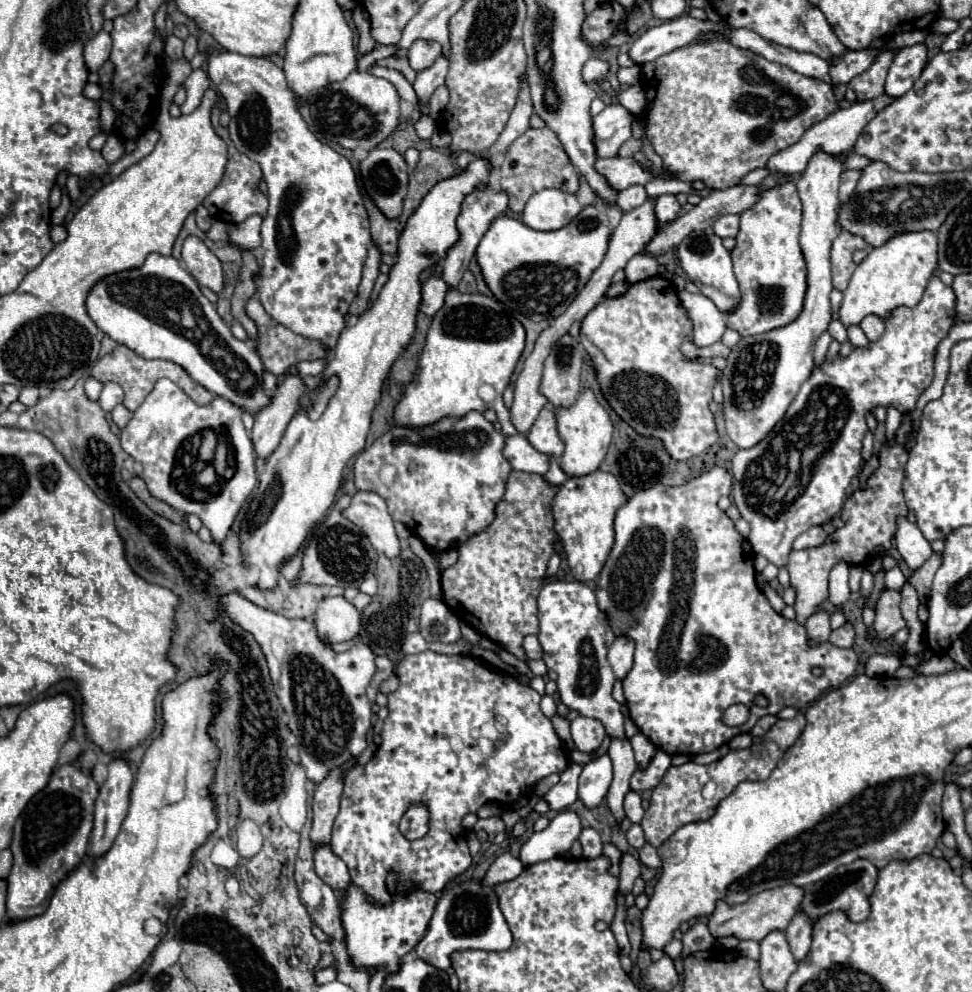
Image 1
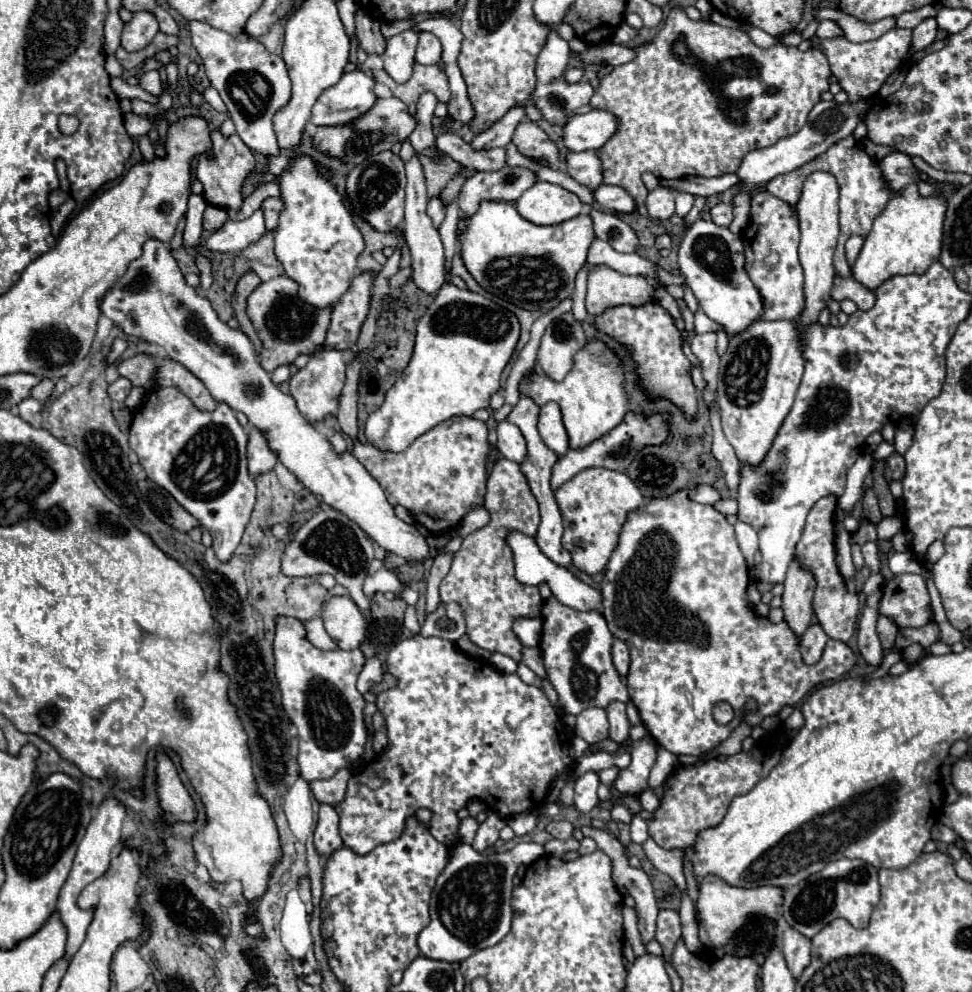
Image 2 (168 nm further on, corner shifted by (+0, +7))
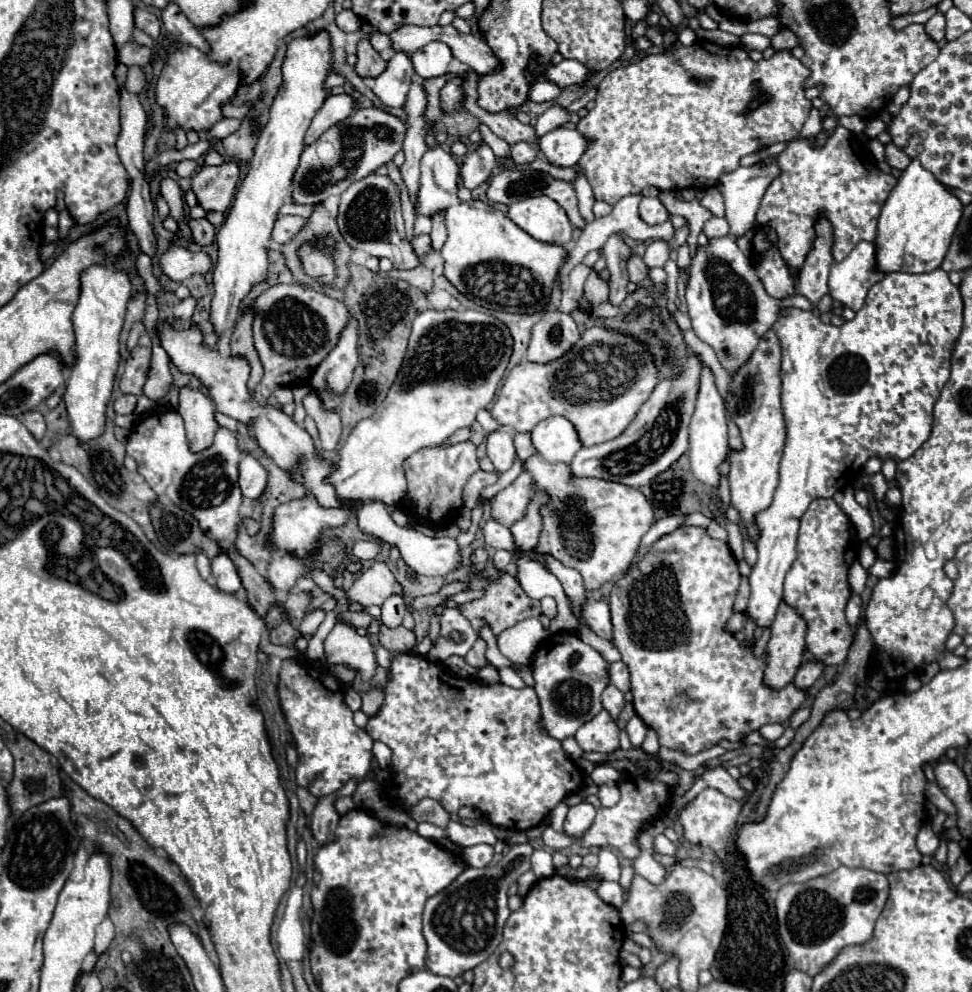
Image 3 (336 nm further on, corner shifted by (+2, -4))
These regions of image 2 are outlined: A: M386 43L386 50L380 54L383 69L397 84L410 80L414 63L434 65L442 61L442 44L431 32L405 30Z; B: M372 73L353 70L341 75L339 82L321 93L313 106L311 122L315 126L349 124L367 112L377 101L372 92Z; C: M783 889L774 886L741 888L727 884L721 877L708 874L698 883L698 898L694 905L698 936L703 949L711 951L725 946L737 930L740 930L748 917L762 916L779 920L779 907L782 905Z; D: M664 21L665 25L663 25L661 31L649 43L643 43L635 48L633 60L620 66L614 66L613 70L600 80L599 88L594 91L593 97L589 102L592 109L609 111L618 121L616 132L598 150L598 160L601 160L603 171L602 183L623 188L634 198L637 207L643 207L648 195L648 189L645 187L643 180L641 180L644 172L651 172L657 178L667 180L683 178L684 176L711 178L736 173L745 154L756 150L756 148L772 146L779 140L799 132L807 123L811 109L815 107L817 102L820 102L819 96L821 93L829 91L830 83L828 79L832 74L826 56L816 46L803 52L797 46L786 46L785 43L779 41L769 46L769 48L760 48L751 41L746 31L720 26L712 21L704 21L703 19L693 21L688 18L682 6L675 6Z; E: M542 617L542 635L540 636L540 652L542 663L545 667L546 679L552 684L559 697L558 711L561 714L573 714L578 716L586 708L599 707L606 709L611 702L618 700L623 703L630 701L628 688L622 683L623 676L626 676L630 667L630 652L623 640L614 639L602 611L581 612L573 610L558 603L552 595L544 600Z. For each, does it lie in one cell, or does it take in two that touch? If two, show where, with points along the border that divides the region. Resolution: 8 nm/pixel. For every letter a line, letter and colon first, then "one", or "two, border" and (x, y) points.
A: two, border (420, 32), (413, 56), (414, 62)
B: one
C: one
D: one
E: two, border (614, 639), (611, 644), (611, 661), (616, 671), (622, 676)

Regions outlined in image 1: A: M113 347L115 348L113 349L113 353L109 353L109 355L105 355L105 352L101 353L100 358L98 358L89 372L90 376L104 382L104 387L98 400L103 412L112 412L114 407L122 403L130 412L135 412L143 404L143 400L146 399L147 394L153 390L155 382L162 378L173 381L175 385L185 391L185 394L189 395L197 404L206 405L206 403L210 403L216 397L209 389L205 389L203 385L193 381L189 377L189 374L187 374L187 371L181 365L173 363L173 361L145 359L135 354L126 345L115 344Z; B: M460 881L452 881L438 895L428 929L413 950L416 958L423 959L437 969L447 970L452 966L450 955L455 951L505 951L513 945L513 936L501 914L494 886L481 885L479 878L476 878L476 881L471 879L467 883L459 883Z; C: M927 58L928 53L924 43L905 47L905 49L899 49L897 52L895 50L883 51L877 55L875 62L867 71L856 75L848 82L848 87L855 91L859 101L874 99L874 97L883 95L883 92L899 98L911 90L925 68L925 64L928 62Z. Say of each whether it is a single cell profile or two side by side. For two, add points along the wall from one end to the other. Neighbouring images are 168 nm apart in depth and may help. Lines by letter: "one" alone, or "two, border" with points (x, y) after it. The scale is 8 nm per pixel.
A: two, border (104, 382), (114, 381), (122, 389), (123, 402)
B: one
C: two, border (896, 52), (892, 56), (887, 69), (884, 92)

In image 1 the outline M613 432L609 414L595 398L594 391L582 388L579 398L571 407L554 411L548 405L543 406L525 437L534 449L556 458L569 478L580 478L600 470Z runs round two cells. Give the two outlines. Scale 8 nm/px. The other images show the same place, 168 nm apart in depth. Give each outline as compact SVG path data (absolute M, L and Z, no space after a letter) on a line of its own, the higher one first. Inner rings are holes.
M582 388L579 398L571 407L555 410L558 433L565 443L564 452L558 463L569 478L580 478L600 470L604 464L614 432L607 410L595 398L594 391Z
M548 405L539 411L525 437L534 449L552 458L558 459L564 452L565 443L558 433L556 412Z

